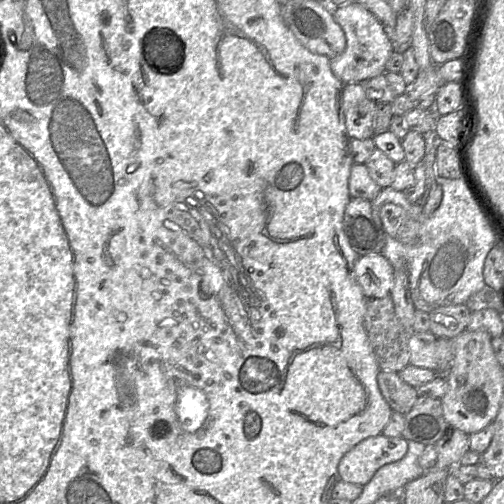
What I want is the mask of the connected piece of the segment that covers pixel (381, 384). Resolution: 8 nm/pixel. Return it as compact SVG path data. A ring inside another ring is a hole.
M379 371L377 382L380 392L392 410L408 413L418 394L416 388L403 381L397 372Z

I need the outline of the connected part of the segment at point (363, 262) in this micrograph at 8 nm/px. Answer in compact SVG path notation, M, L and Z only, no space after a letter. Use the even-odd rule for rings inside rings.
M381 253L359 256L354 270L356 280L367 299L390 295L394 284L394 267Z

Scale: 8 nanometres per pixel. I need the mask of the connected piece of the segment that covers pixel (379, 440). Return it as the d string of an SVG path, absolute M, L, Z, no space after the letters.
M383 434L370 436L341 458L338 464L339 478L365 485L380 467L400 460L407 450L407 440L402 437L387 437Z

